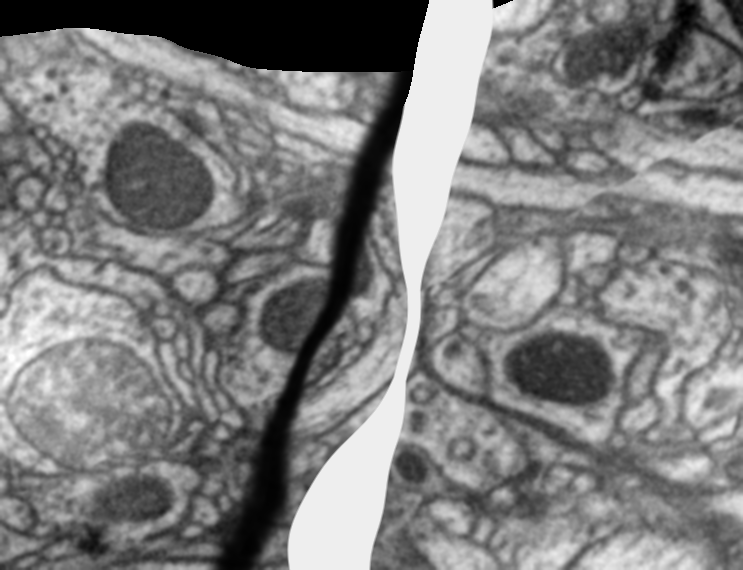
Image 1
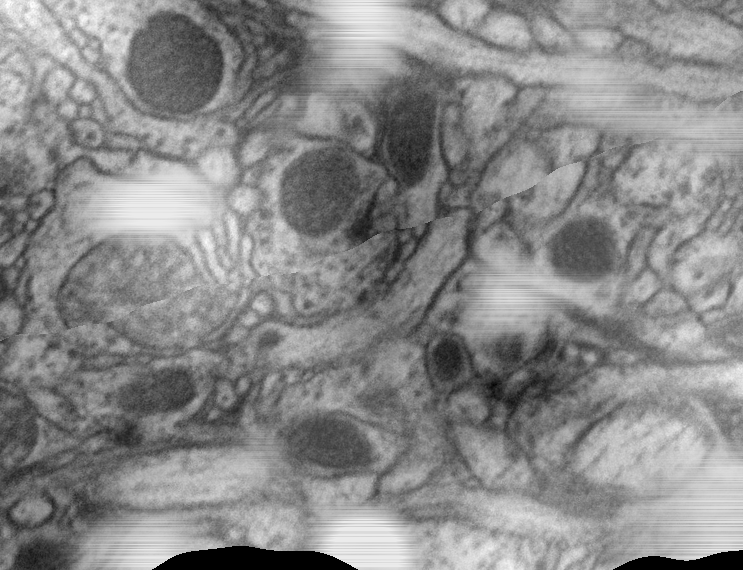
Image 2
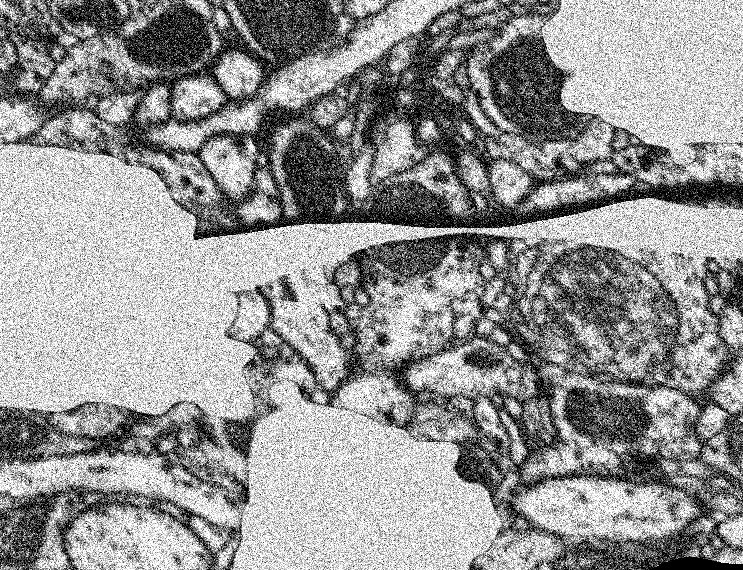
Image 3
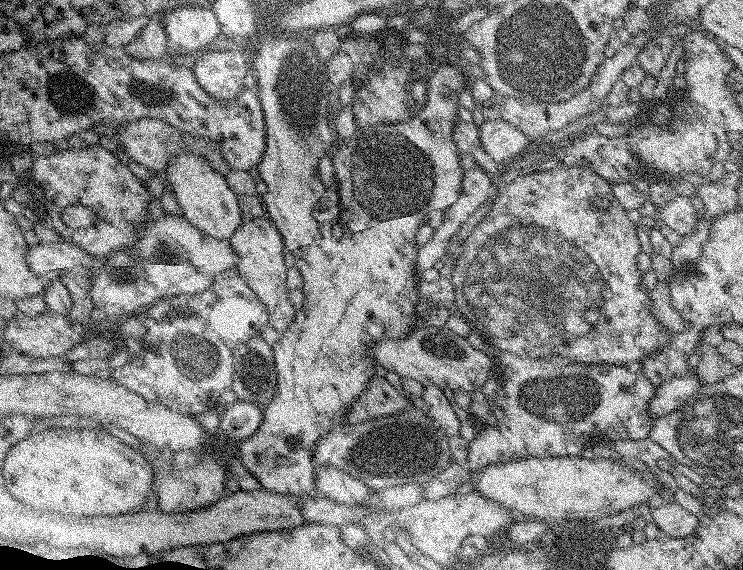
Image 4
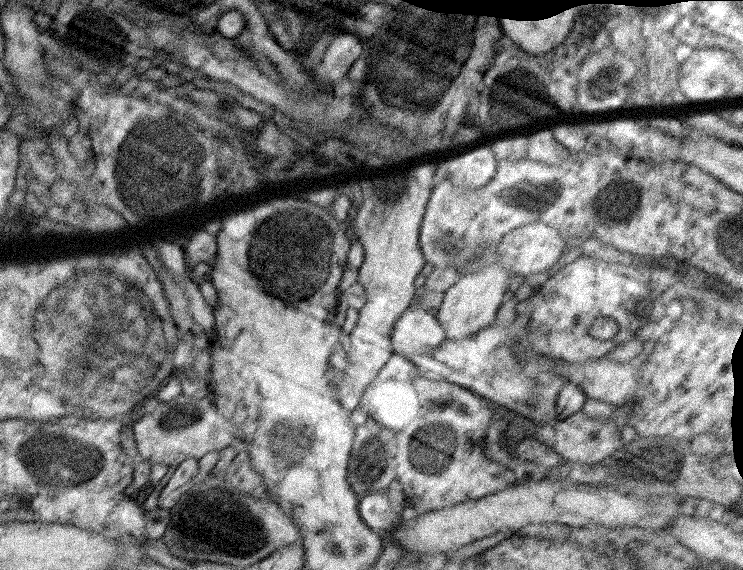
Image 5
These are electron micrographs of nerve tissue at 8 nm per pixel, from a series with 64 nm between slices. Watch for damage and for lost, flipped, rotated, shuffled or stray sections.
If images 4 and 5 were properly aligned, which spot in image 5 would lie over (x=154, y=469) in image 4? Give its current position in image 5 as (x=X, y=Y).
(x=463, y=569)

